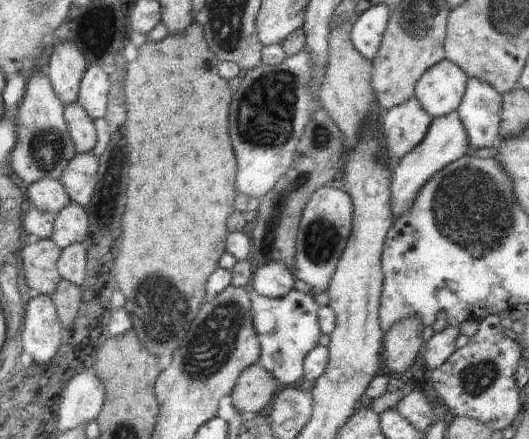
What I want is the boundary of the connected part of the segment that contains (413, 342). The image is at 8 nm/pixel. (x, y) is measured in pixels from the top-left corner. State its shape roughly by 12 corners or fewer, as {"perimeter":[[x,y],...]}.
{"perimeter":[[418,318],[394,323],[383,338],[383,362],[409,369],[425,344]]}

